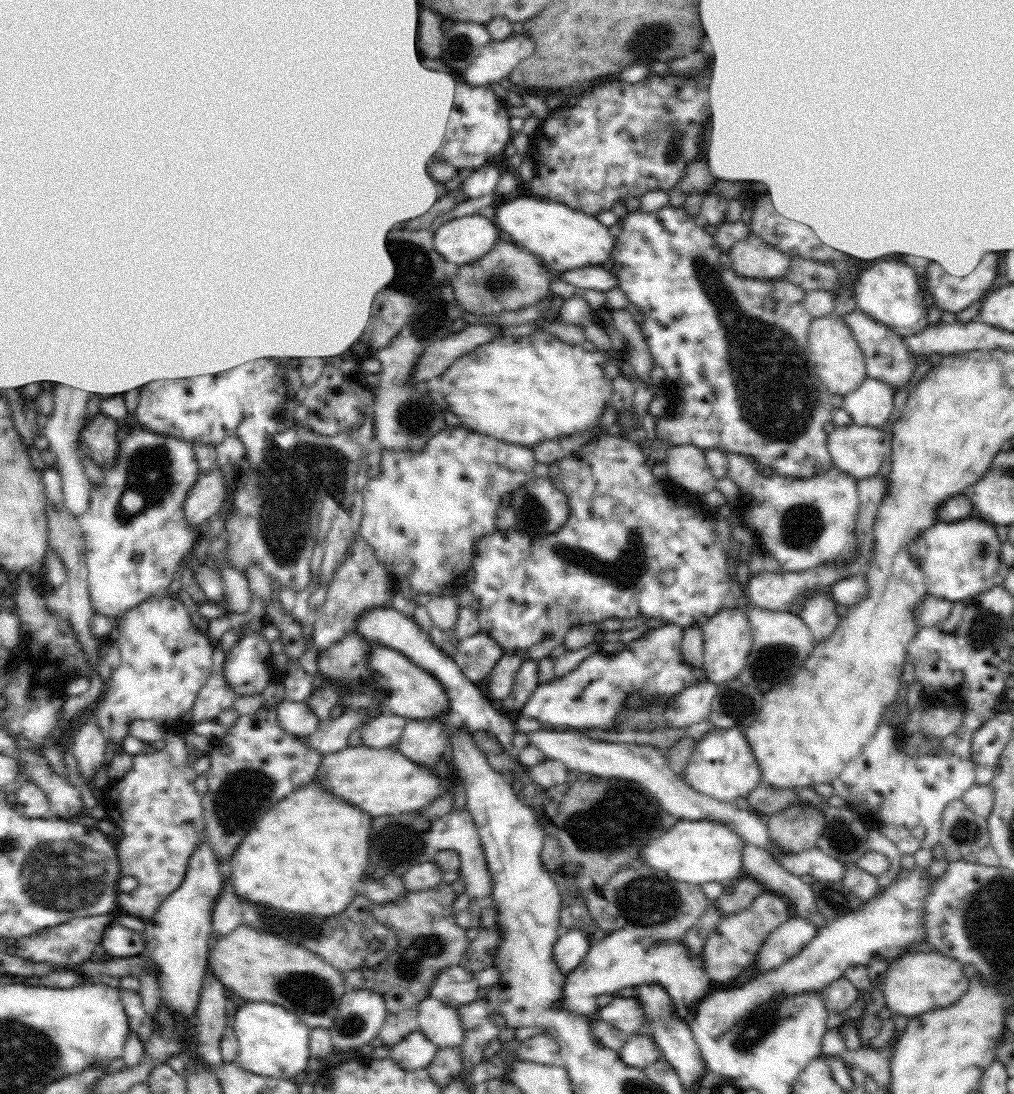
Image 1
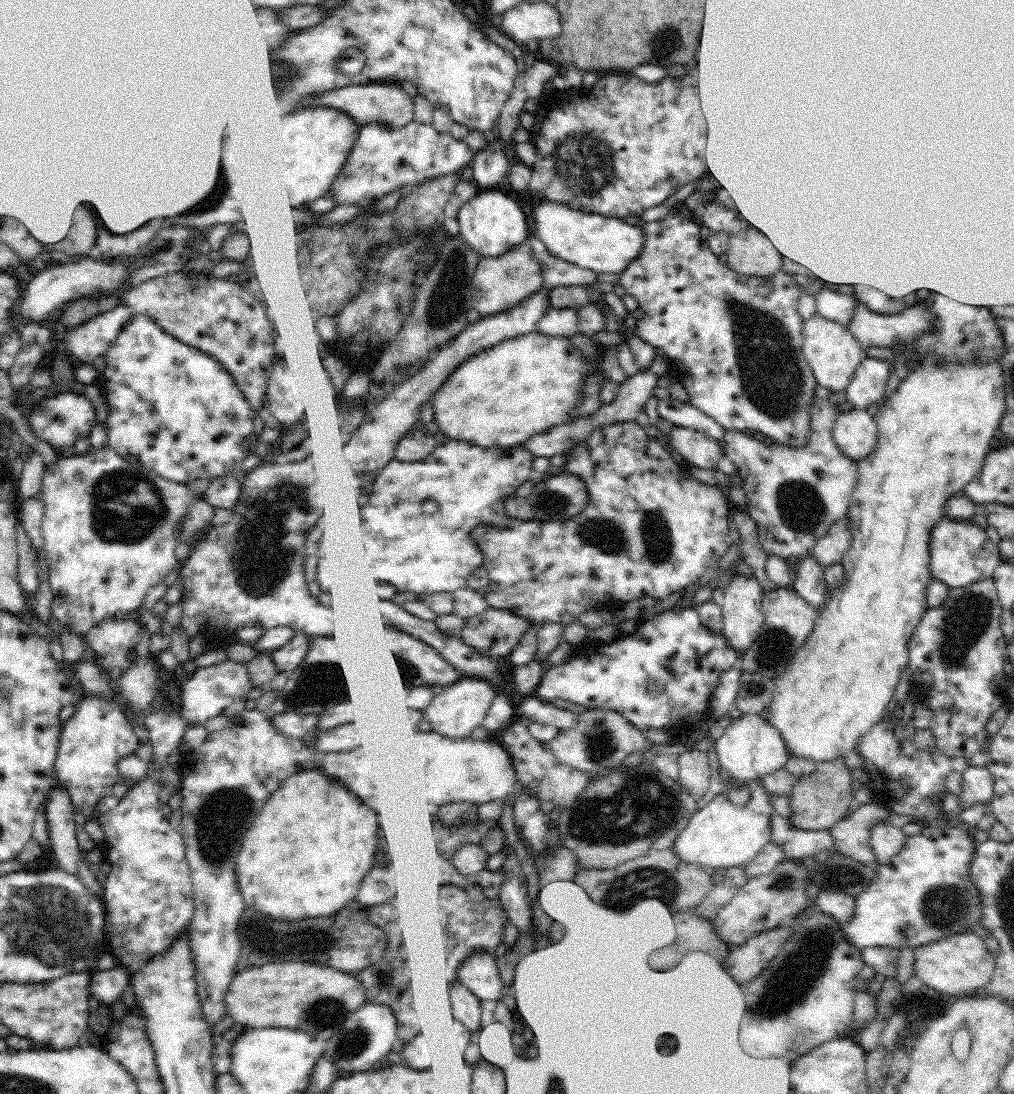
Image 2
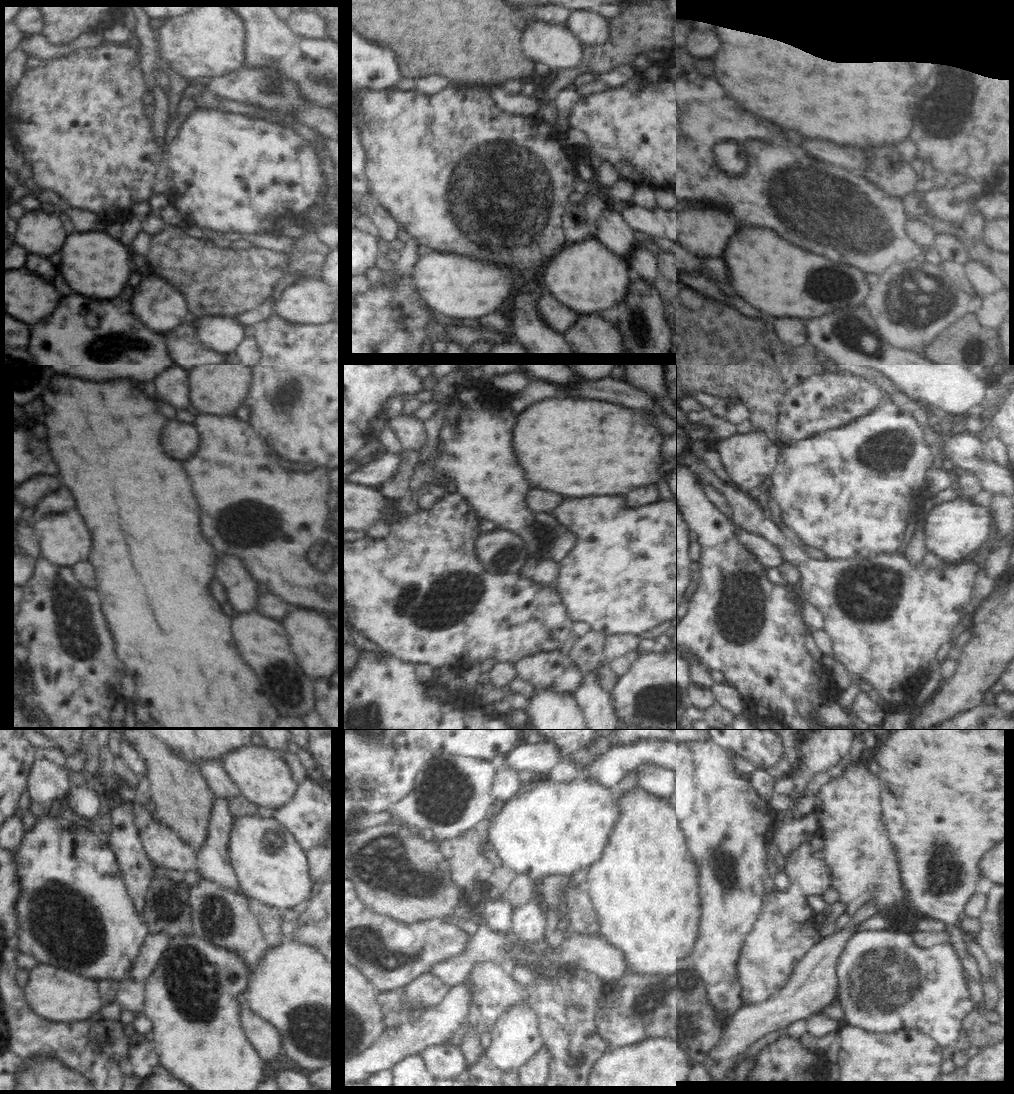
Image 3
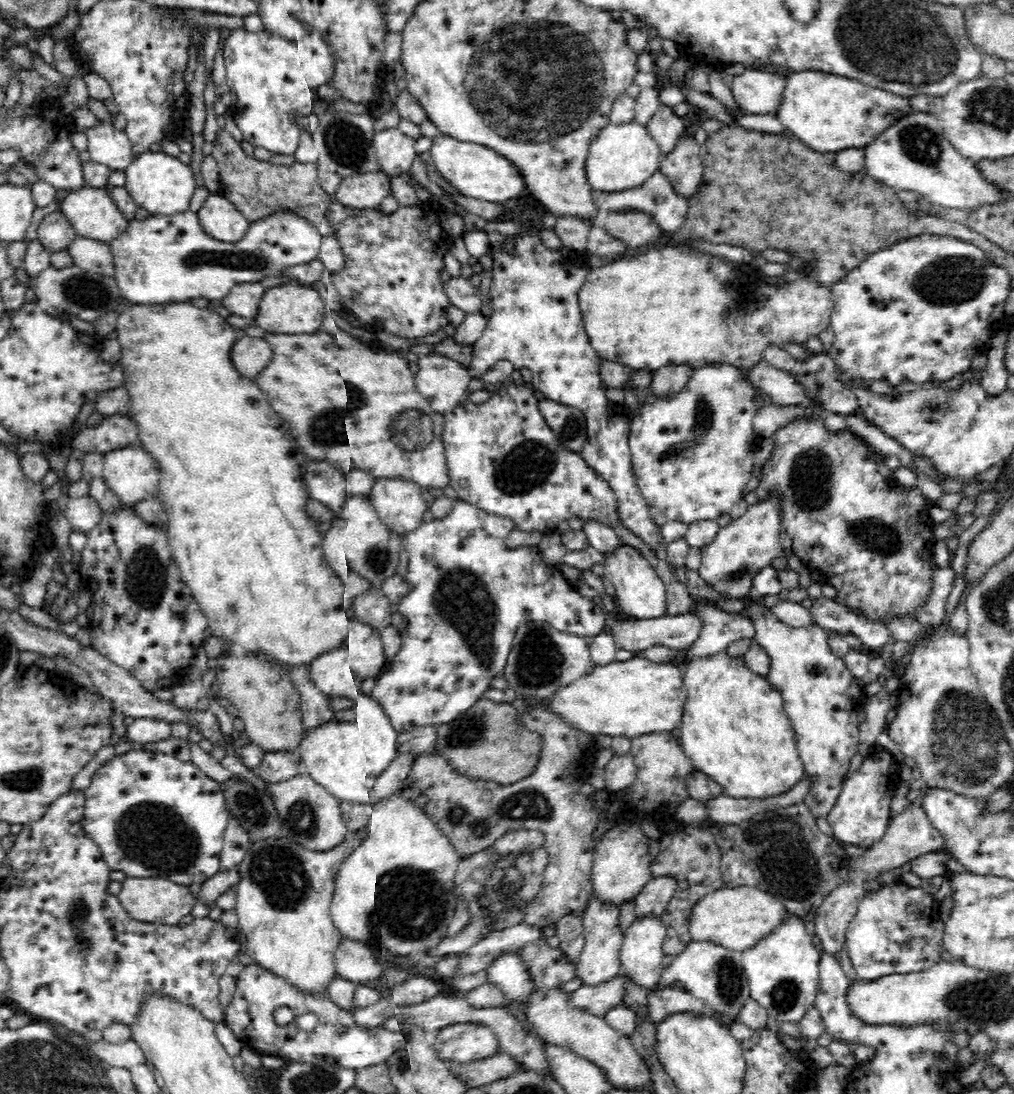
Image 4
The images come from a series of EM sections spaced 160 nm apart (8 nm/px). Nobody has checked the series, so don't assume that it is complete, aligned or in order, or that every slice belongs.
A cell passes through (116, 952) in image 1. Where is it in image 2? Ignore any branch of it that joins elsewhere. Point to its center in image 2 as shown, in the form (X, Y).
(106, 986)

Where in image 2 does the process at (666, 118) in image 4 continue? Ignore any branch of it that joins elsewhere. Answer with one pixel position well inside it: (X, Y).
(487, 167)

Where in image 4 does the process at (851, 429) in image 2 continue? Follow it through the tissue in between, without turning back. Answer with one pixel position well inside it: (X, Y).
(250, 354)

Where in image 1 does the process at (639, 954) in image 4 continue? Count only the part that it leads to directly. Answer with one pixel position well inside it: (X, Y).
(414, 1053)

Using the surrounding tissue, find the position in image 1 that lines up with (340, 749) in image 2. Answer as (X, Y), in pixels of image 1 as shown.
(359, 750)

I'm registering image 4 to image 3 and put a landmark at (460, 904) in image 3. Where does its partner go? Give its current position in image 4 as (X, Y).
(558, 767)

